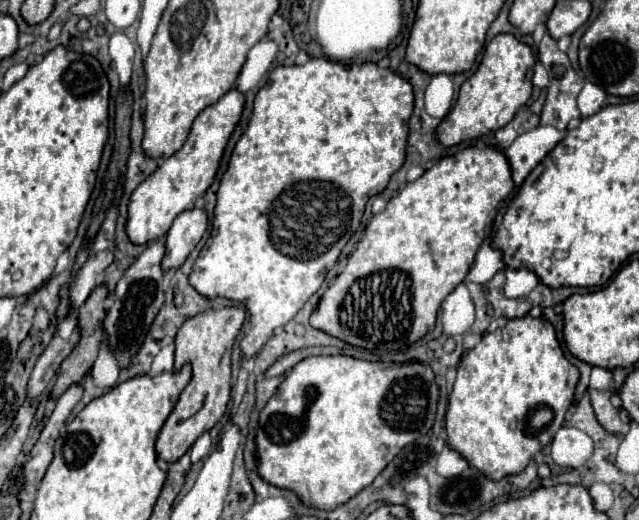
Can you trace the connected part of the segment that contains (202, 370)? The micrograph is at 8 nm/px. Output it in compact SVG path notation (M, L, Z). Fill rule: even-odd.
M218 308L202 312L200 316L188 318L174 340L174 366L184 366L190 362L192 366L192 380L182 390L178 404L174 406L172 414L164 422L158 440L156 440L156 454L160 460L172 464L182 458L188 448L196 442L198 436L208 432L226 412L226 404L230 400L232 388L232 370L230 370L230 354L236 334L244 322L242 308Z

